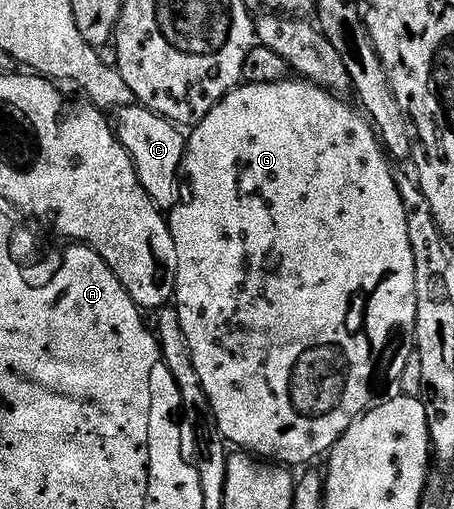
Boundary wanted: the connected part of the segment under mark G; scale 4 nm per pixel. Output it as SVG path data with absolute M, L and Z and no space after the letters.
M289 77L277 83L267 83L266 85L244 83L229 92L204 120L191 128L184 148L182 171L186 176L187 186L188 183L192 186L192 203L181 202L173 207L167 216L168 228L174 237L174 249L178 249L178 273L176 274L174 306L178 317L182 321L182 333L186 333L186 341L190 345L190 353L194 357L194 369L198 369L198 381L202 381L202 389L208 398L210 414L216 421L216 428L220 430L221 436L229 444L232 442L236 446L233 448L239 449L244 453L251 453L265 461L275 461L280 465L308 463L311 459L318 458L319 455L321 457L327 456L331 452L333 445L342 437L342 433L346 433L346 428L349 425L354 425L354 421L360 418L364 412L387 404L394 388L399 386L406 363L415 350L416 297L414 254L411 253L410 236L407 233L406 208L403 205L402 197L399 195L399 189L396 187L393 164L384 150L384 145L380 141L376 128L355 106L352 108L348 102L347 98L333 95L331 91L318 86L317 83L310 83L307 79L299 77Z

